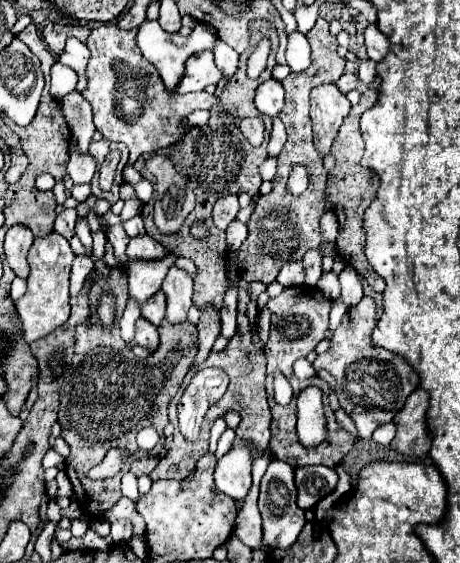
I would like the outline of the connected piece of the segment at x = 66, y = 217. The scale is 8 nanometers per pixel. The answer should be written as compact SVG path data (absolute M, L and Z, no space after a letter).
M62 209L62 213L56 217L54 223L54 231L58 231L60 235L64 235L68 239L68 243L72 245L72 251L76 255L86 255L89 257L92 251L86 251L80 243L80 239L74 233L74 209Z

